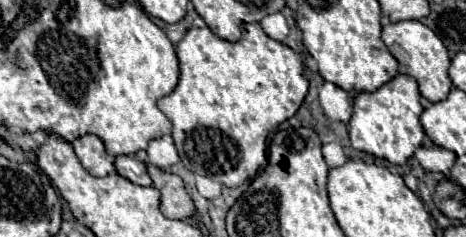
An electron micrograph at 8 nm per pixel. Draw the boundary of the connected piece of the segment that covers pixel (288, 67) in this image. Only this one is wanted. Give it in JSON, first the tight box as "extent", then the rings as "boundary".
{"extent":[158,24,308,188],"boundary":[[[242,24],[242,38],[238,42],[218,38],[208,26],[192,28],[176,44],[176,56],[180,60],[178,86],[158,100],[158,108],[172,122],[172,138],[180,160],[194,174],[208,176],[216,182],[220,180],[220,184],[228,188],[238,188],[266,166],[268,134],[284,120],[292,118],[304,102],[308,80],[304,78],[302,58],[286,44],[266,36],[260,24]]]}

